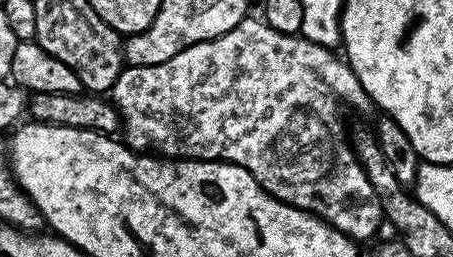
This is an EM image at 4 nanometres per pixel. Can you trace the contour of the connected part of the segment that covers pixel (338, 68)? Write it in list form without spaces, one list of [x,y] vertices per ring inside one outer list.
[[[248,17],[239,22],[233,29],[229,29],[229,33],[181,49],[181,53],[177,53],[177,57],[169,57],[169,61],[161,61],[161,65],[124,66],[109,95],[119,111],[122,138],[132,151],[154,153],[156,156],[169,159],[214,159],[224,163],[236,163],[244,167],[275,199],[280,199],[283,203],[288,203],[303,211],[308,211],[311,215],[316,215],[318,219],[323,219],[330,227],[335,227],[353,240],[364,241],[363,239],[373,238],[378,233],[379,226],[384,226],[385,220],[381,205],[377,201],[377,193],[373,193],[373,185],[369,185],[369,177],[365,173],[365,169],[355,158],[348,132],[343,132],[343,123],[339,120],[338,99],[343,103],[366,104],[368,97],[361,81],[357,81],[351,64],[344,61],[340,56],[339,60],[335,54],[336,52],[332,48],[311,43],[308,39],[299,35],[277,33],[277,29],[273,29],[268,23],[264,23],[262,18]]]

